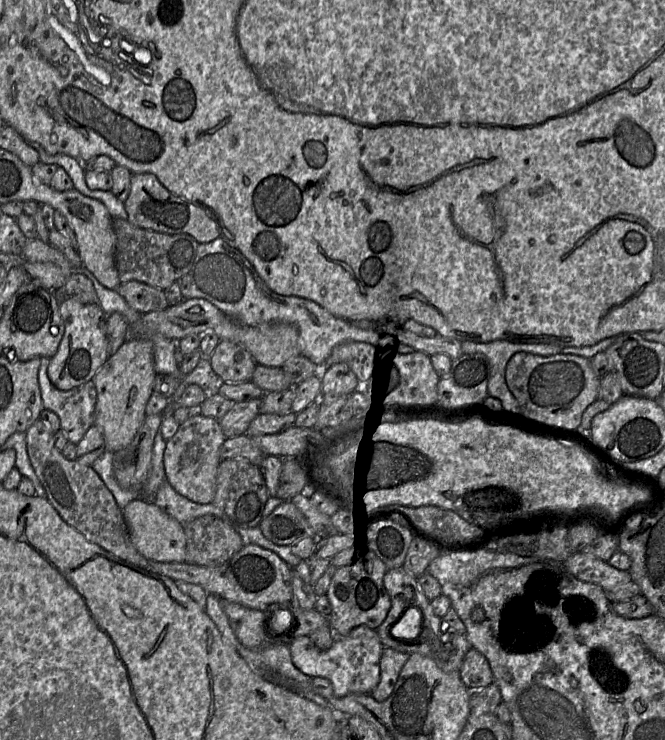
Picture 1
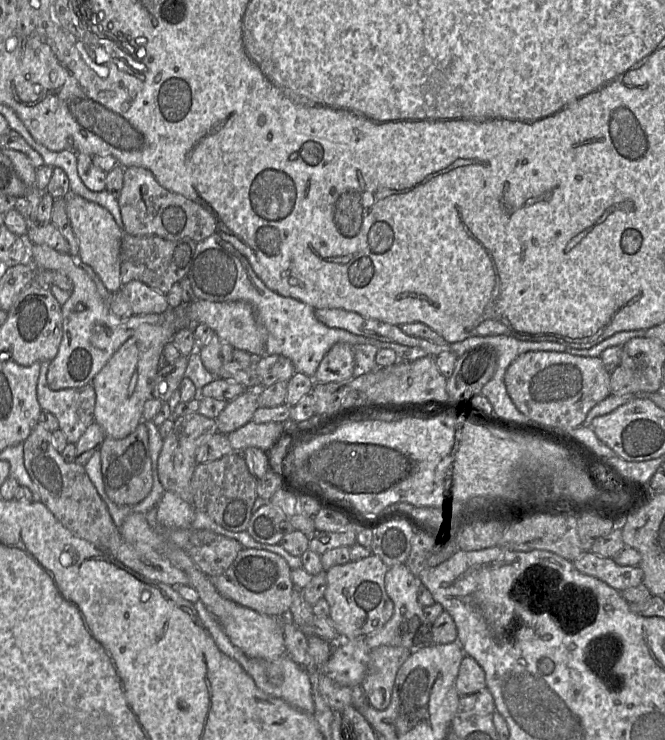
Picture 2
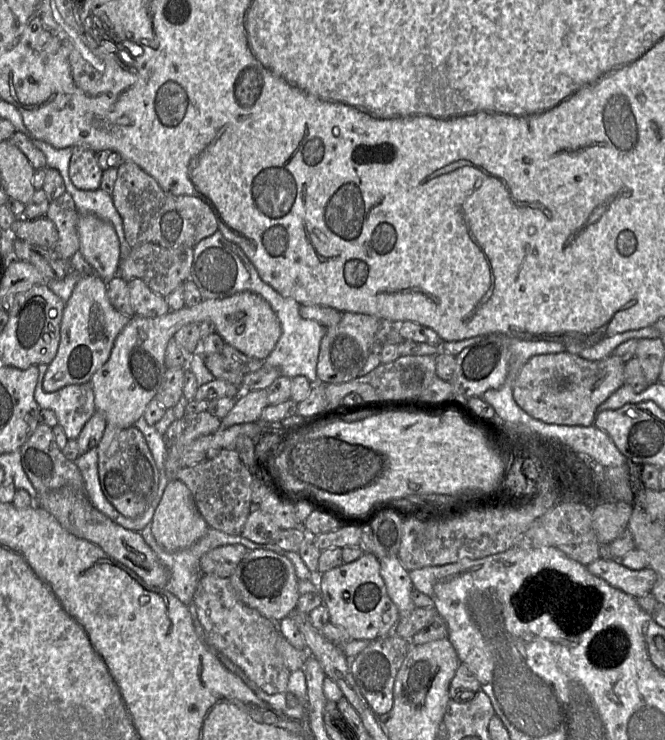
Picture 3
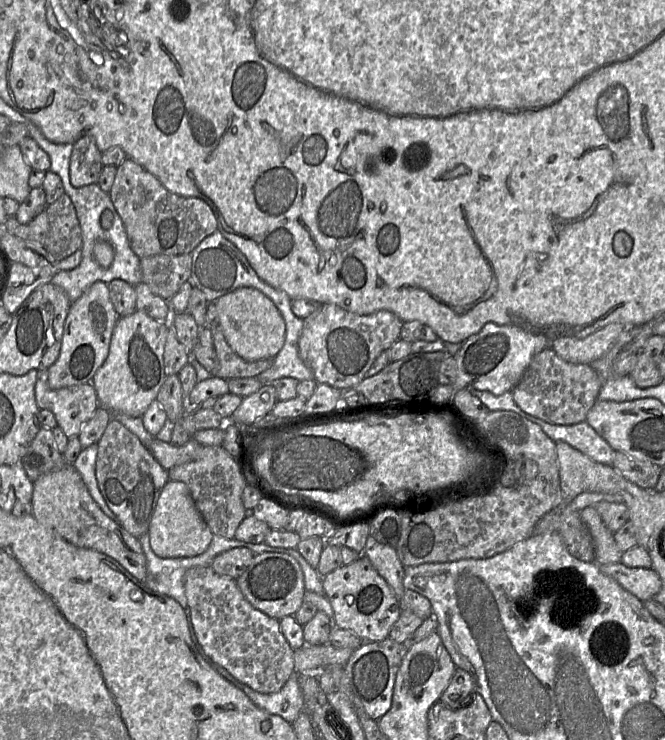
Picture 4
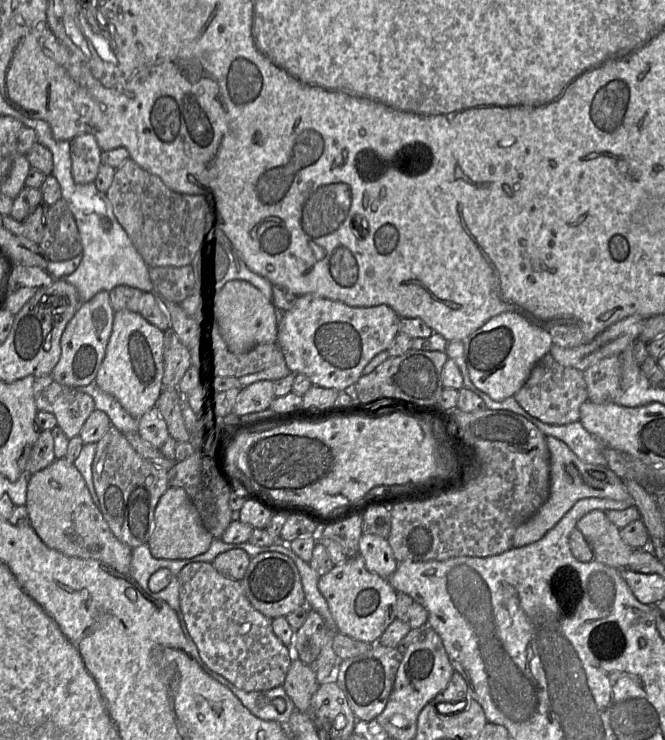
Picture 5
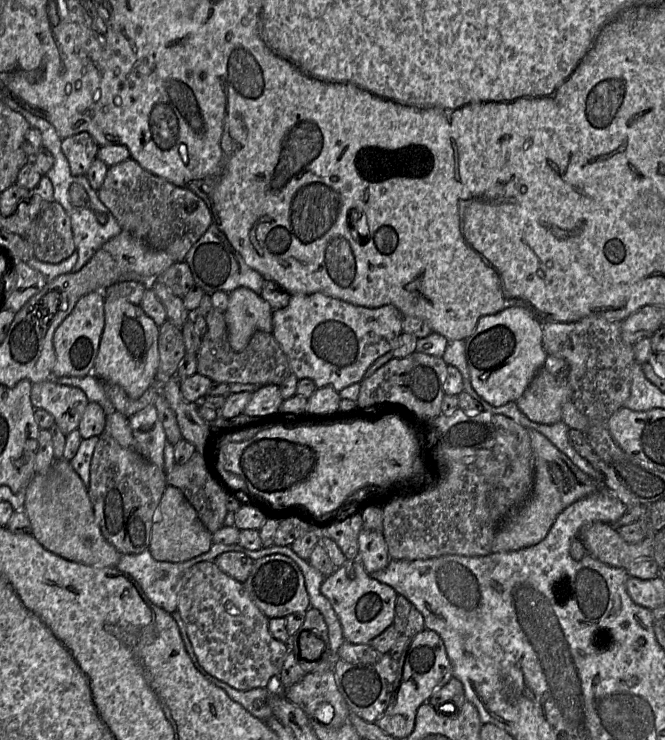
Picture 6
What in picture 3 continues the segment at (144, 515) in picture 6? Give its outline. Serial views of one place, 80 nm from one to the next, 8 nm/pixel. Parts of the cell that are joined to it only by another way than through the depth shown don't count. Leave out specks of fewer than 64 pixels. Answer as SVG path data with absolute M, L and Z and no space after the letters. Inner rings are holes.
M107 424L96 449L99 483L103 495L124 517L139 517L156 496L160 480L160 471L143 434L134 425L121 429Z

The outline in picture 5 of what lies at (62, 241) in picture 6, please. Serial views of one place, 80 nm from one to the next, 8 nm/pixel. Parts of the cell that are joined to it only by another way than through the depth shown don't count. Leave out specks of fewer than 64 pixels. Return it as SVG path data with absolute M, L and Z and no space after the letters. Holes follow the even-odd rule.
M64 199L48 207L43 237L38 246L47 260L52 262L70 260L82 252L74 215Z

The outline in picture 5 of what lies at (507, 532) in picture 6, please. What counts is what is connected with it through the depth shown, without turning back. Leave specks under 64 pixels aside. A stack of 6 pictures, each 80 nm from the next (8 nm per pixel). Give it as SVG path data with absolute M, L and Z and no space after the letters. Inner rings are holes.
M546 436L546 443L550 453L549 497L530 519L516 529L512 539L512 547L514 548L540 540L580 499L596 497L619 501L632 500L624 480L609 467L582 461L564 442L555 437Z

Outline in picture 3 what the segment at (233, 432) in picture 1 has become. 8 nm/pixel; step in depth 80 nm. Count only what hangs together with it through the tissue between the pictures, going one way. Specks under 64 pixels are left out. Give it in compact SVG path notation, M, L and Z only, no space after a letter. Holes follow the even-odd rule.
M267 389L245 391L236 398L231 411L221 419L223 428L242 423L256 422L265 407L269 406Z

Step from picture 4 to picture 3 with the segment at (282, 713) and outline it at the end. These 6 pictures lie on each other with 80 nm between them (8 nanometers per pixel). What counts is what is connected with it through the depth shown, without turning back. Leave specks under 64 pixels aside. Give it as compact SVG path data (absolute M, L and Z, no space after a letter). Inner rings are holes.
M220 654L220 661L231 672L239 675L255 695L267 702L290 719L303 719L306 715L307 685L303 669L289 675L288 687L284 693L268 694L255 684L242 669Z

